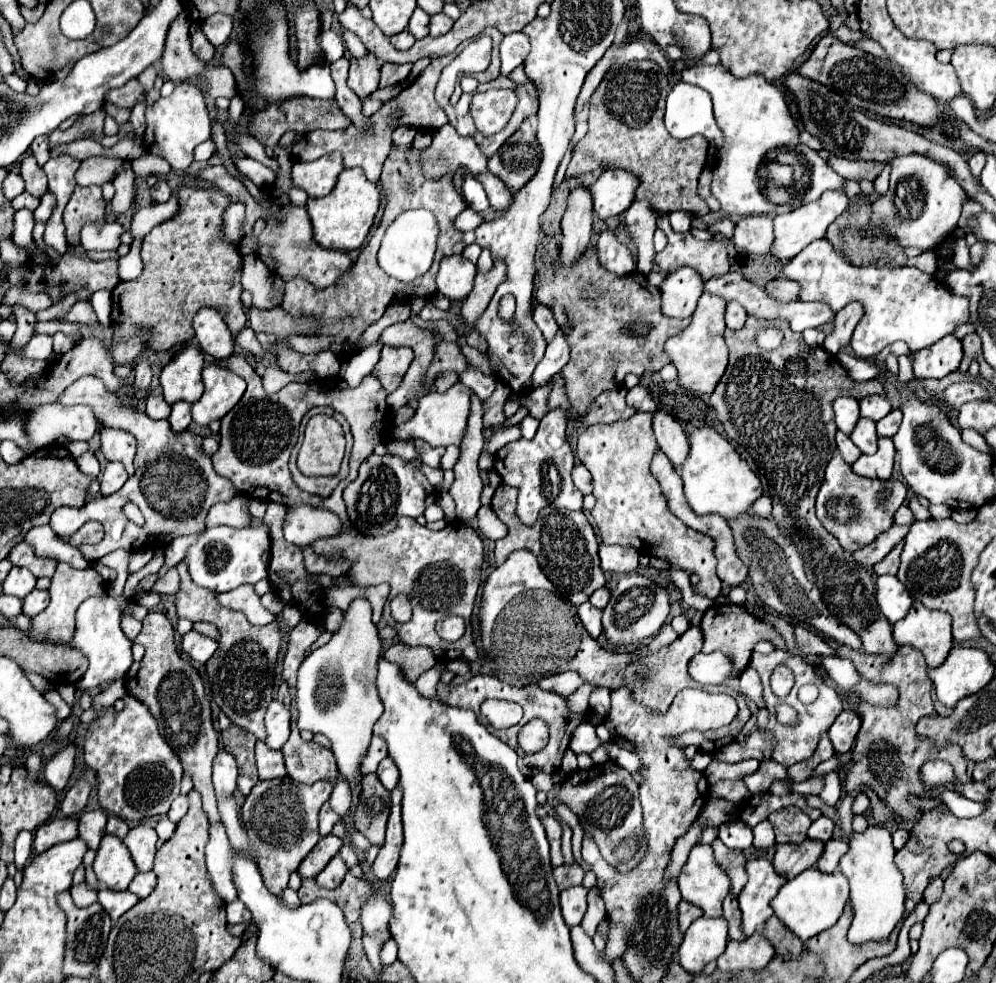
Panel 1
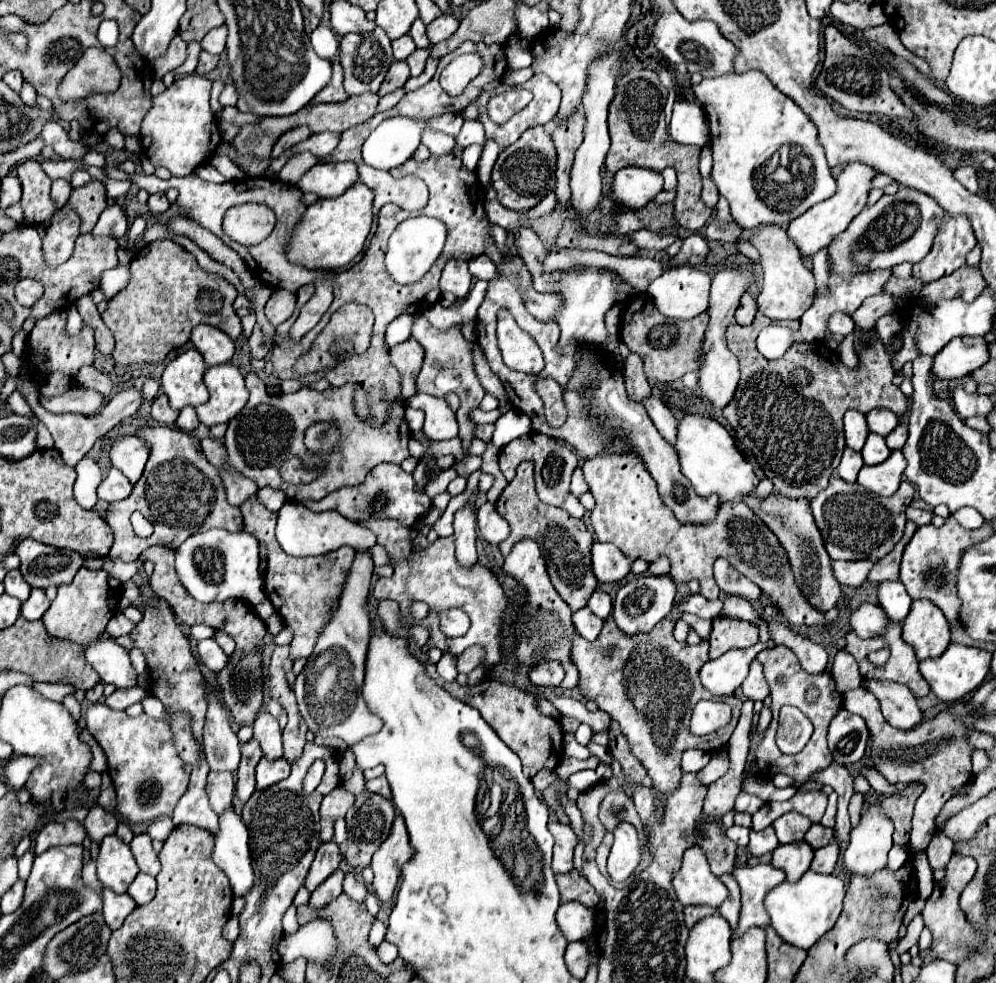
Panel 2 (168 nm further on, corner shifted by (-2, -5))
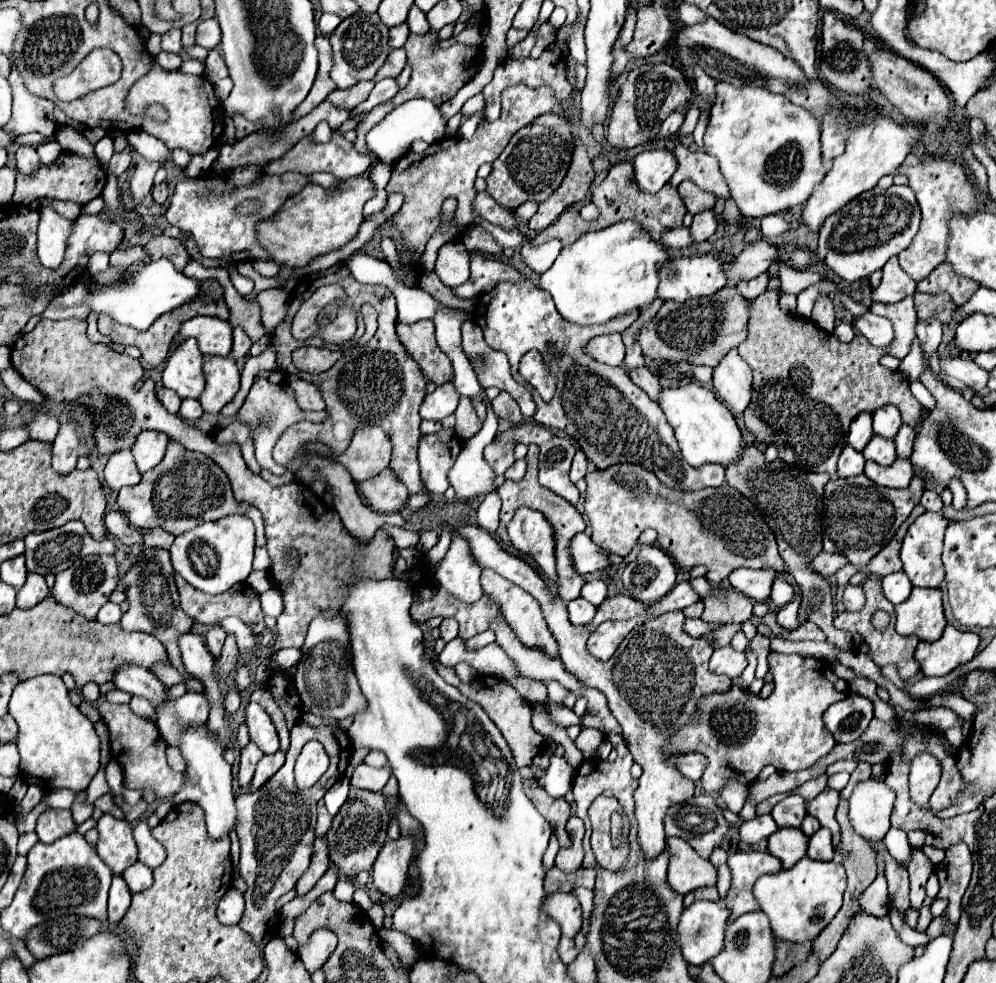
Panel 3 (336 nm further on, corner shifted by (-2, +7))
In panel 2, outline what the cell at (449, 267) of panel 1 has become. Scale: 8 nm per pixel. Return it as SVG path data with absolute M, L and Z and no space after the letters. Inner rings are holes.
M449 260L441 272L441 292L451 292L459 300L463 300L471 290L473 276L467 270L467 262L463 260Z

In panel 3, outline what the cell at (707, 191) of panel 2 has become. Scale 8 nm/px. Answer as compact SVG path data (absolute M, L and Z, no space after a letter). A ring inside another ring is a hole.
M683 144L675 146L674 155L679 162L679 168L671 177L671 185L677 187L683 180L691 180L701 190L707 190L717 198L725 200L731 196L715 156L699 150L689 150Z

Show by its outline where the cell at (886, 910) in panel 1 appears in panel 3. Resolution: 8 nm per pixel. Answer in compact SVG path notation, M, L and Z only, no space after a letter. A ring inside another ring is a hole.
M869 778L865 782L859 782L853 788L853 794L849 798L849 820L855 828L855 832L859 836L863 836L865 840L883 840L883 836L891 828L889 816L893 810L893 802L895 802L895 792L883 780Z

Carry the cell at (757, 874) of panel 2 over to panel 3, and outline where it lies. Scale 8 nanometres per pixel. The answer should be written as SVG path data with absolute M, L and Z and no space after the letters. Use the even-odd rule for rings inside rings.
M735 852L727 858L731 868L731 888L725 896L725 906L731 910L731 920L759 910L759 904L751 892L755 880L767 872L779 872L779 858L769 852Z

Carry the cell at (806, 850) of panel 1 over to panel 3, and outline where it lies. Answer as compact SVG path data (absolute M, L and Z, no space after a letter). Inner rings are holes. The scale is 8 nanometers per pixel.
M781 828L769 836L769 852L777 856L783 868L795 866L807 852L809 838L799 828Z

